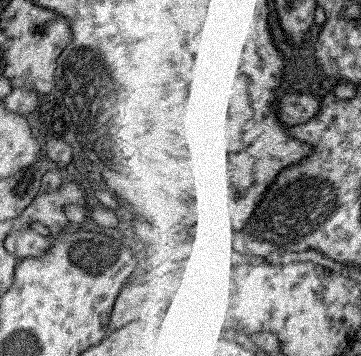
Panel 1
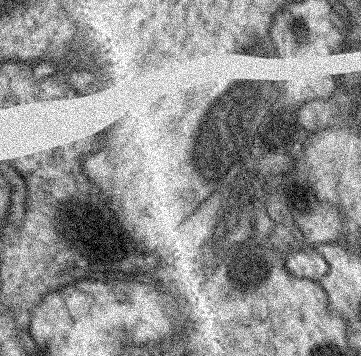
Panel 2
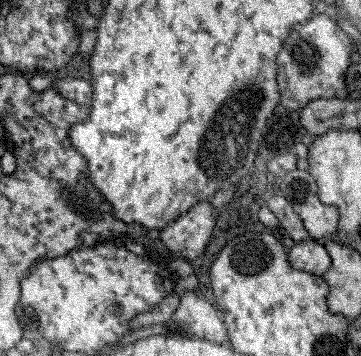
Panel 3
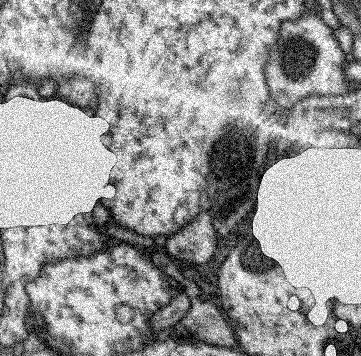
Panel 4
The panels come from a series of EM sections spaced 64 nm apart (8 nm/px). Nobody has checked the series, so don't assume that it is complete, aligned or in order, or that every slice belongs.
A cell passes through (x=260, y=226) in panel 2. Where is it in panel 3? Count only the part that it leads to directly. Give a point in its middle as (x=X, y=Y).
(x=270, y=221)

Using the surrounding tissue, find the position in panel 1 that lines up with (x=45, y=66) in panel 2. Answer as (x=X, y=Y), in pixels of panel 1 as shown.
(x=346, y=90)

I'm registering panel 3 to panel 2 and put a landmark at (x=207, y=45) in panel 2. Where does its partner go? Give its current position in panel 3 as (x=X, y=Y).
(x=215, y=70)

